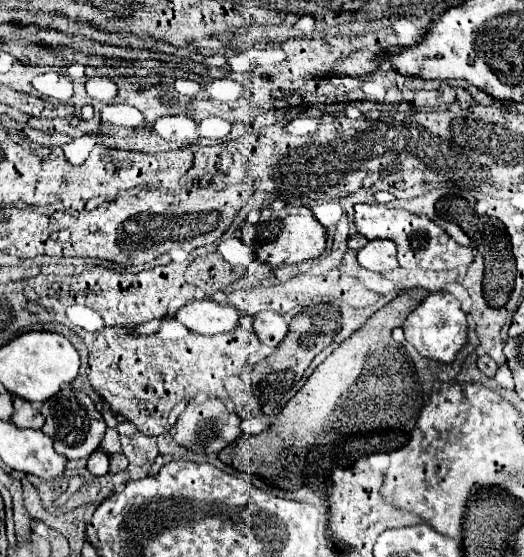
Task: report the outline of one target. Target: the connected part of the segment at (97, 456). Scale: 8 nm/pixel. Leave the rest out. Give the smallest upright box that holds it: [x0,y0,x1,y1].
[88,450,108,476]

